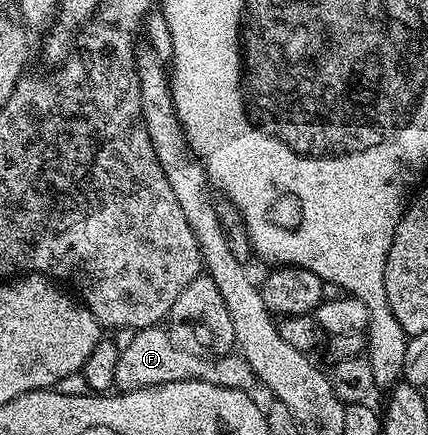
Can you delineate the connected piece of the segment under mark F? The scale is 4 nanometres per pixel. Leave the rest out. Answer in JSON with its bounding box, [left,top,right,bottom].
[113,325,255,391]

